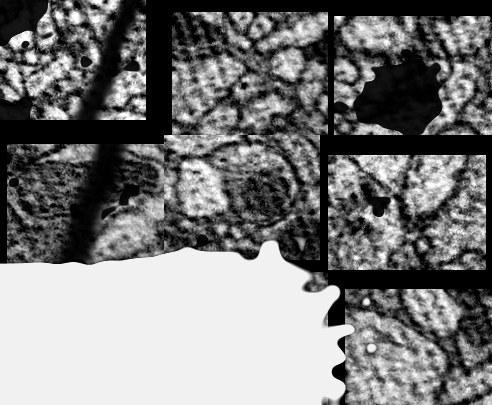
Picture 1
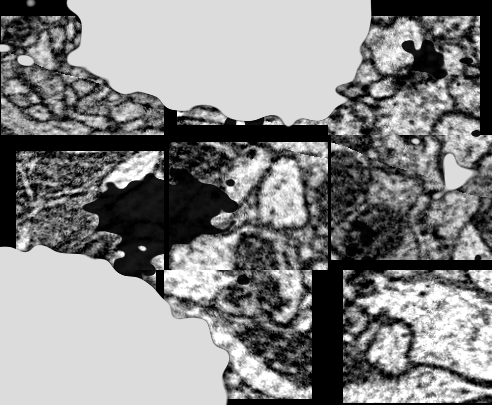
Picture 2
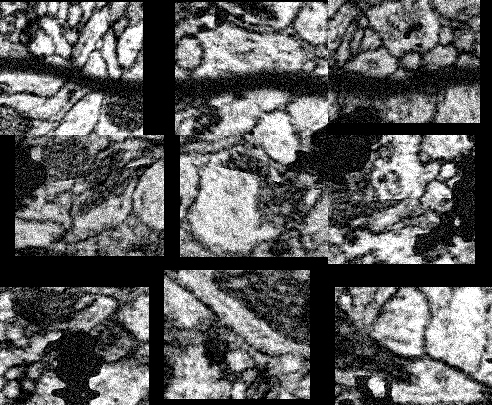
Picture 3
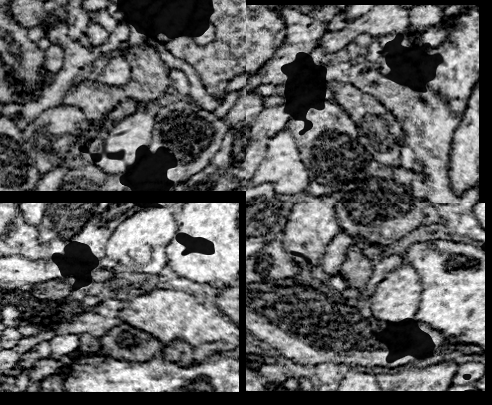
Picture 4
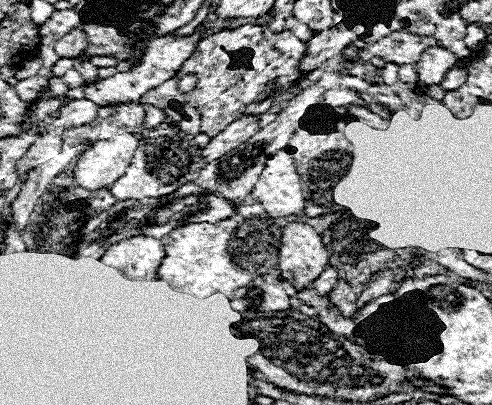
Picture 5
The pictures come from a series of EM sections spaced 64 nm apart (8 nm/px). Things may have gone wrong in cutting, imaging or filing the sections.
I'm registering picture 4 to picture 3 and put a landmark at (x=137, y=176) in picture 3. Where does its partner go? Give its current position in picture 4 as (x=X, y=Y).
(x=111, y=226)

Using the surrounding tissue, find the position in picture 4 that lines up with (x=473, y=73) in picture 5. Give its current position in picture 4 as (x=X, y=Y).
(x=460, y=29)

